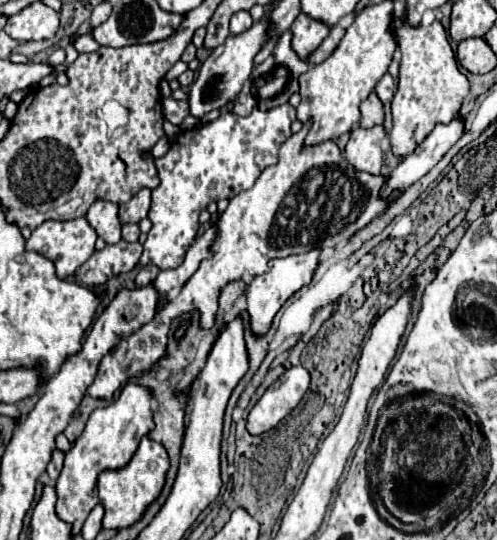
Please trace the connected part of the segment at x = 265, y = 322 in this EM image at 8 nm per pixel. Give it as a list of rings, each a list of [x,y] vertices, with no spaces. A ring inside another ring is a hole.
[[[309,250],[305,254],[295,254],[289,258],[275,258],[269,262],[269,272],[255,276],[253,282],[247,286],[247,312],[249,312],[249,324],[251,324],[251,332],[261,338],[269,332],[275,314],[279,312],[279,308],[295,294],[299,292],[303,286],[309,286],[317,264],[319,264],[319,252],[321,250]]]

